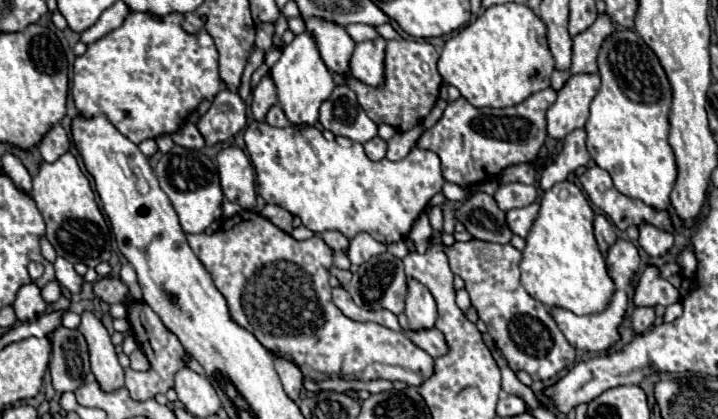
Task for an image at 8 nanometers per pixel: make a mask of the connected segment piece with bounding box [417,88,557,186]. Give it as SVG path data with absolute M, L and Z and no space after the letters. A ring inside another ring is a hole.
M553 88L535 92L525 102L511 108L475 108L465 98L459 98L447 106L441 120L425 130L417 148L433 150L443 164L443 178L459 186L471 186L483 180L483 170L490 176L499 176L503 168L521 162L535 162L539 148L543 146L545 112L555 102L557 92Z

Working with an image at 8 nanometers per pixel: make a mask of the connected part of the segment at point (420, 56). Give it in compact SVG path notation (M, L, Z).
M389 40L385 50L385 80L381 86L367 86L357 82L353 76L345 76L345 86L349 86L361 100L361 108L375 124L389 124L399 132L407 132L431 112L439 98L439 88L443 84L437 72L437 50L429 42L415 40Z

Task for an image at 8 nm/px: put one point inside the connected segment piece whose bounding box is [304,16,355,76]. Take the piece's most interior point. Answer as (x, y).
(335, 46)

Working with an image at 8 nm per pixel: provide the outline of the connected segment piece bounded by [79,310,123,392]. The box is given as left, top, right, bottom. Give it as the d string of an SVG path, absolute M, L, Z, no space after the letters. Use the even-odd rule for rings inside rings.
M85 310L81 314L81 324L79 332L85 336L89 344L89 356L91 356L91 370L101 384L103 390L111 392L123 386L123 368L117 360L115 346L111 342L111 336L107 328L101 324L101 320Z

